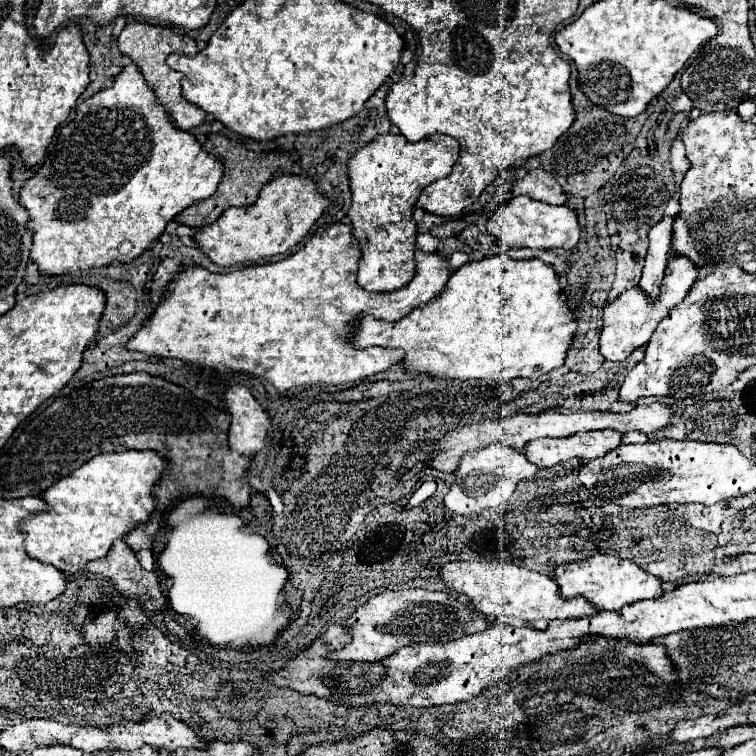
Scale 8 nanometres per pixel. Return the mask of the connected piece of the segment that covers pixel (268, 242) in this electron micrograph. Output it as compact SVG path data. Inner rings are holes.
M283 175L267 183L253 205L243 209L239 207L225 209L215 223L201 227L193 235L193 239L199 245L199 249L215 265L221 267L283 255L291 247L303 241L303 237L309 233L309 229L321 217L327 205L329 205L327 199L315 191L315 183L307 175L299 175L299 177Z

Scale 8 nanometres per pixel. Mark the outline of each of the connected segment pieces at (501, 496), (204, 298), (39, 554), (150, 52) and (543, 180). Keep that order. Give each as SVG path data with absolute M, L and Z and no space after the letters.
M493 443L487 445L479 451L469 451L461 457L457 469L455 469L455 481L449 487L449 493L445 495L445 507L453 511L455 515L467 515L473 513L475 509L481 509L485 505L495 505L499 507L505 503L511 493L515 491L517 483L525 477L531 477L539 471L539 467L531 465L525 455L519 451L503 445L503 443Z
M331 223L325 229L317 229L297 253L285 257L283 261L251 265L225 275L211 275L207 271L191 271L191 275L183 275L183 279L171 287L171 295L159 303L151 319L127 343L127 349L155 357L173 357L189 365L211 367L217 371L241 371L257 375L277 391L287 391L299 385L337 385L363 381L375 373L387 371L395 363L401 363L405 353L401 349L379 346L355 349L351 345L351 335L357 321L363 315L399 321L417 305L437 297L451 277L445 255L425 253L417 247L415 259L417 273L409 285L391 293L369 293L357 285L359 245L351 233L351 225Z
M131 449L95 455L39 495L47 503L47 511L33 513L19 523L19 529L27 535L27 555L65 573L77 573L89 561L105 557L115 539L127 537L131 527L145 523L153 513L155 499L151 491L165 465L167 461L155 451Z
M129 19L125 29L121 31L121 35L117 37L117 45L121 49L123 55L131 57L143 71L149 87L153 87L159 103L171 113L171 119L175 121L175 125L179 129L193 129L193 127L199 127L203 121L205 121L205 111L189 101L183 99L181 95L181 79L183 75L179 75L177 71L173 71L165 59L171 55L171 53L189 53L189 55L195 55L197 53L197 43L193 37L183 37L177 29L173 29L171 25L155 25L155 23L147 23L147 21L137 21L137 19Z
M533 169L529 171L523 179L513 183L513 195L527 195L535 201L549 203L549 205L565 205L567 195L563 187L557 183L553 175L547 175L543 169Z

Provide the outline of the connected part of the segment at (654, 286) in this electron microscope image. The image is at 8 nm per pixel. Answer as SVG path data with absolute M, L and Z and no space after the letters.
M663 217L659 225L651 227L649 251L645 257L643 279L641 279L641 289L651 301L655 301L661 293L661 281L663 281L665 267L669 261L671 229L673 229L673 217Z

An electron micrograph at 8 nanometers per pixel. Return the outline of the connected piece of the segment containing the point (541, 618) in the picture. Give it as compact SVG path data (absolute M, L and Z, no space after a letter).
M451 561L439 567L439 579L459 593L465 593L473 603L475 611L483 613L485 617L495 619L523 619L531 623L535 629L547 629L549 621L553 619L579 619L587 615L595 615L597 611L585 603L585 599L563 599L559 597L559 587L553 577L541 575L537 571L521 569L509 563L461 563Z

